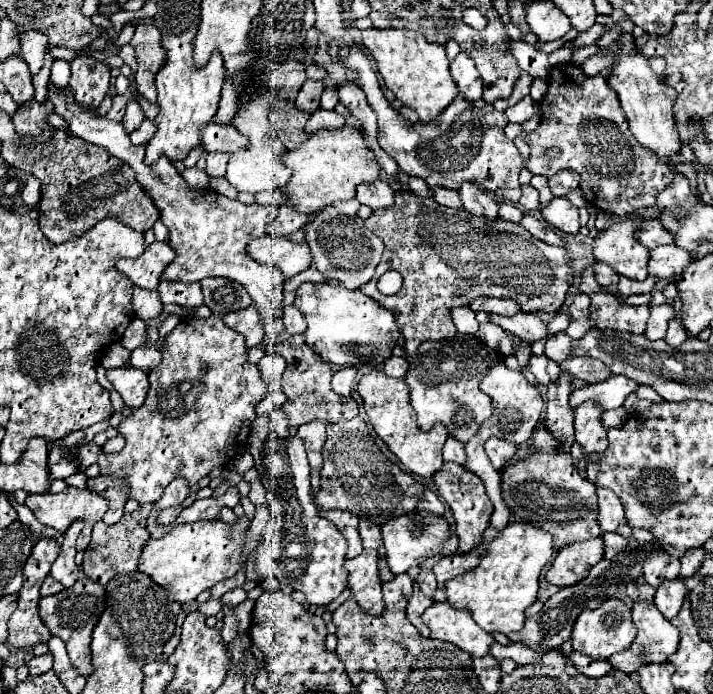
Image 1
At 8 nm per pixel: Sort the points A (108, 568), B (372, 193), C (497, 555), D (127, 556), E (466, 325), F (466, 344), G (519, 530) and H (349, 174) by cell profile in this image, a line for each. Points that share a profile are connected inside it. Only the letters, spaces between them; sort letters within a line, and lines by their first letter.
A D
B
C G
E
F
H

